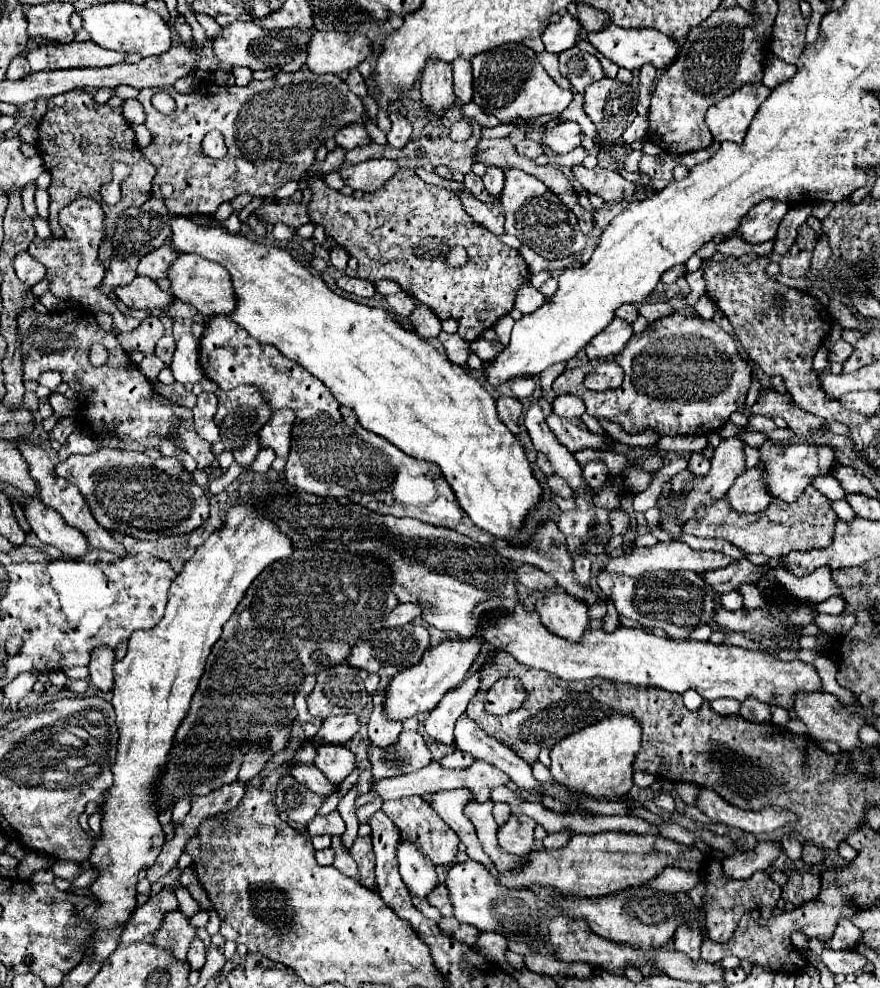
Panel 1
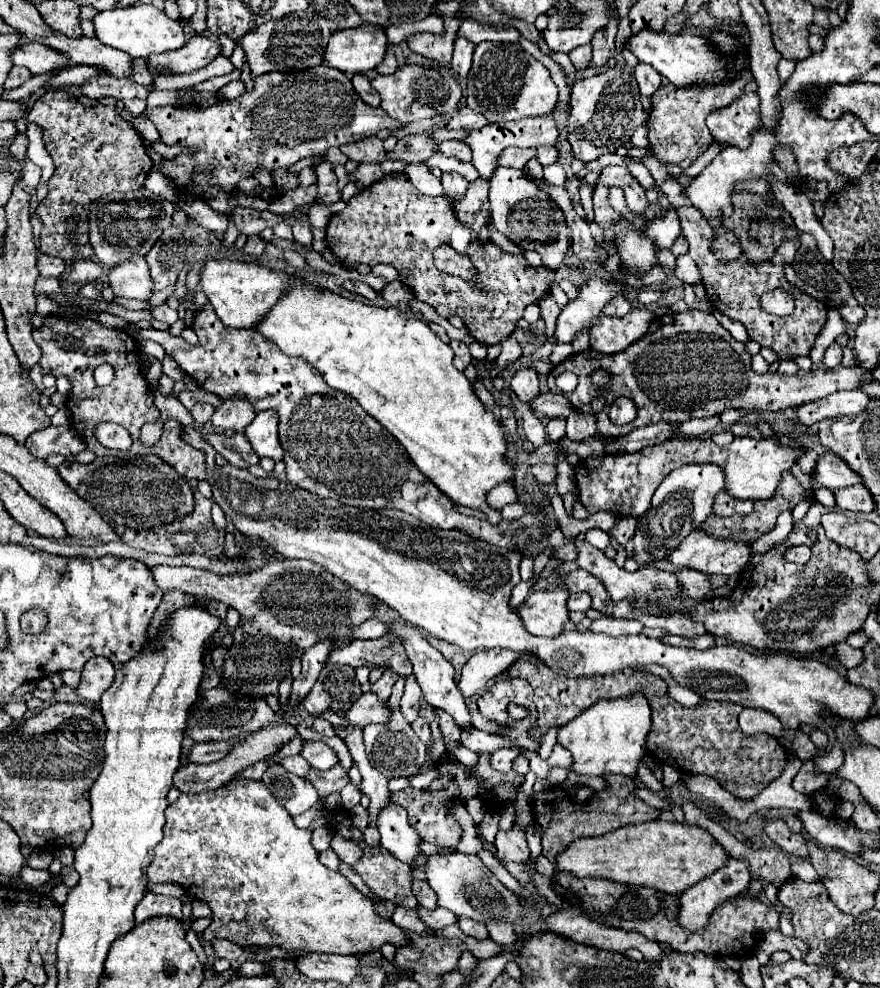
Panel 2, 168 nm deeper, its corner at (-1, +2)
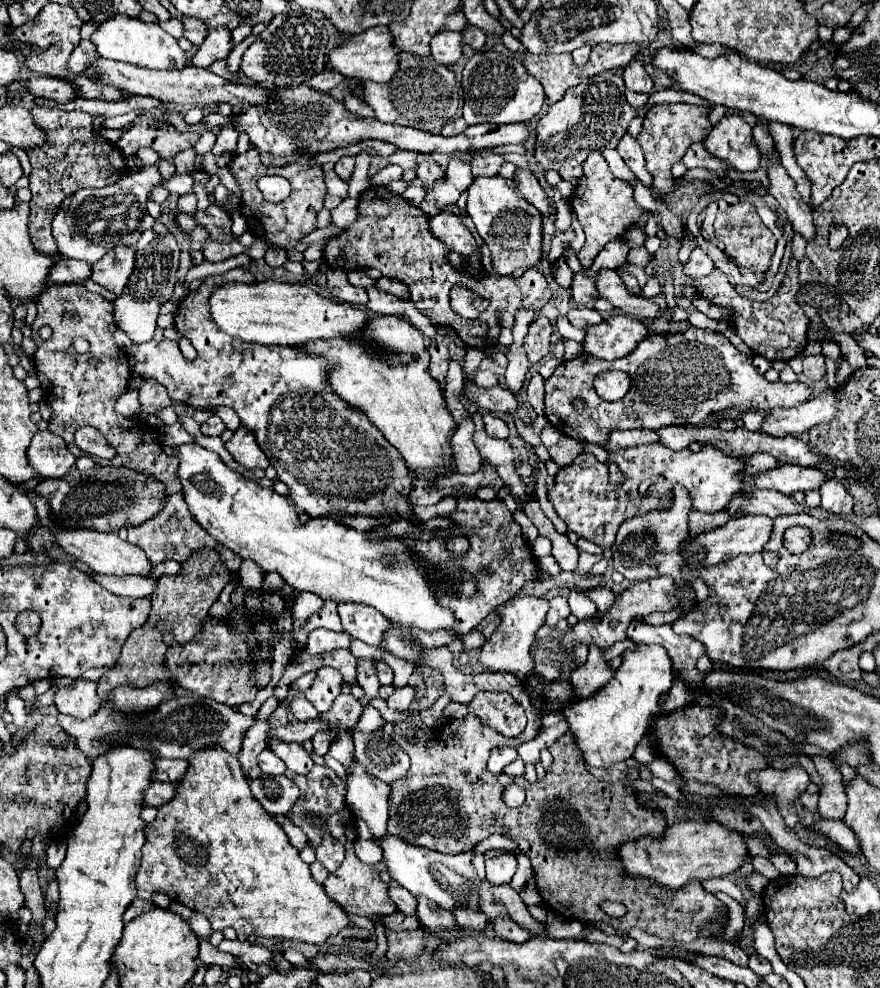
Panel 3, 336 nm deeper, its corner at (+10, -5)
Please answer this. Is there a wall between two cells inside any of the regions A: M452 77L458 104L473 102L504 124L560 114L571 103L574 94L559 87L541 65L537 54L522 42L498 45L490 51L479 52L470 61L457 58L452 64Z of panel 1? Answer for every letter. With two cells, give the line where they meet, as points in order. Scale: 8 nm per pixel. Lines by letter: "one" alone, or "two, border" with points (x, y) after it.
A: two, border (470, 61), (472, 81), (472, 101)

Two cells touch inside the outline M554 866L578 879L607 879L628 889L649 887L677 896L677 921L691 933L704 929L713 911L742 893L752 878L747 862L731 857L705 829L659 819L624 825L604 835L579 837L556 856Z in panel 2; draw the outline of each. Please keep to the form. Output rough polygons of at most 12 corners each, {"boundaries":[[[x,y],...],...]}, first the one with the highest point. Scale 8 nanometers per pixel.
{"boundaries":[[[655,819],[579,837],[555,870],[679,896],[728,862]],[[747,862],[720,869],[679,894],[677,921],[691,933],[749,885]]]}

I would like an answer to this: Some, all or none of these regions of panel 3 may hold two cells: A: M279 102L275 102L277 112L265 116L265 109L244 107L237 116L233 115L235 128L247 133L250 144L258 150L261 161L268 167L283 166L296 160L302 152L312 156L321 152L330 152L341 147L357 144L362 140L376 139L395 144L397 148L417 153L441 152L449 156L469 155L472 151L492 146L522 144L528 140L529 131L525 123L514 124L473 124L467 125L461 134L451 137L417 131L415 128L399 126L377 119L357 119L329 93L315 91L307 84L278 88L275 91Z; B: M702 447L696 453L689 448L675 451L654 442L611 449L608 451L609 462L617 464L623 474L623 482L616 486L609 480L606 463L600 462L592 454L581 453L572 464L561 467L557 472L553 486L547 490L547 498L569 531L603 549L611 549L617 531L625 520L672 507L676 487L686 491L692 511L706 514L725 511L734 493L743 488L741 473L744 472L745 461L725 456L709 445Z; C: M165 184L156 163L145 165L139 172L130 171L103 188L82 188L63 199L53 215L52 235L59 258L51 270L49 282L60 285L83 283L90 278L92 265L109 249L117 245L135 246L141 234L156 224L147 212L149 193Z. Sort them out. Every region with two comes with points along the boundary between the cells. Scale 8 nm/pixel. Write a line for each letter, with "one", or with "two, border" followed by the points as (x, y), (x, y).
A: one
B: one
C: two, border (59, 257), (81, 259), (91, 265)

